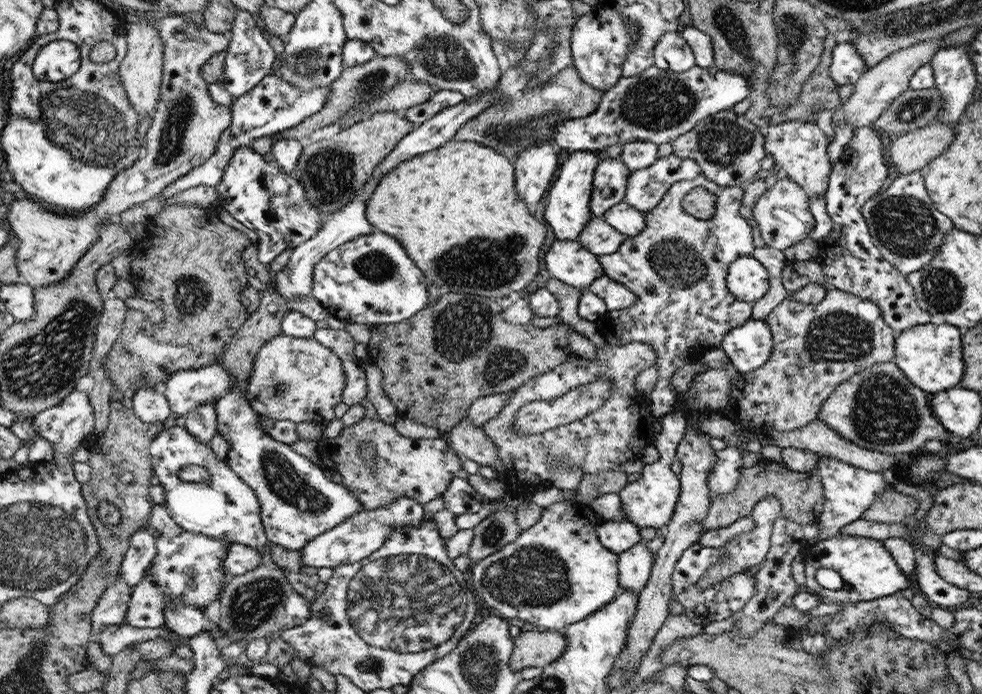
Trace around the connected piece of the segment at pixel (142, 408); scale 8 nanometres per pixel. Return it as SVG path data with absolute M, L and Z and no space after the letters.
M148 385L133 394L132 406L136 416L148 423L164 422L171 413L167 398Z

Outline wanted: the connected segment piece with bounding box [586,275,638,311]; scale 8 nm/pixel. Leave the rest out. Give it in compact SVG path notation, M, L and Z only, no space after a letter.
M605 275L596 278L586 290L604 300L607 311L628 309L638 299L633 289L622 286Z

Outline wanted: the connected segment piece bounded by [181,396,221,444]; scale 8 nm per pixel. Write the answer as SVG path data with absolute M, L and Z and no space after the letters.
M217 396L217 398L213 398L210 402L206 402L202 406L197 406L181 421L185 430L195 434L197 440L203 442L203 444L210 444L210 440L217 434L215 402L220 397Z

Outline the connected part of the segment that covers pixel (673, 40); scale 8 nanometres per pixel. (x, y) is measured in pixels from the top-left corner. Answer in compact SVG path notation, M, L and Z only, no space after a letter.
M678 31L663 34L653 53L655 65L660 70L684 72L695 65L692 49Z

